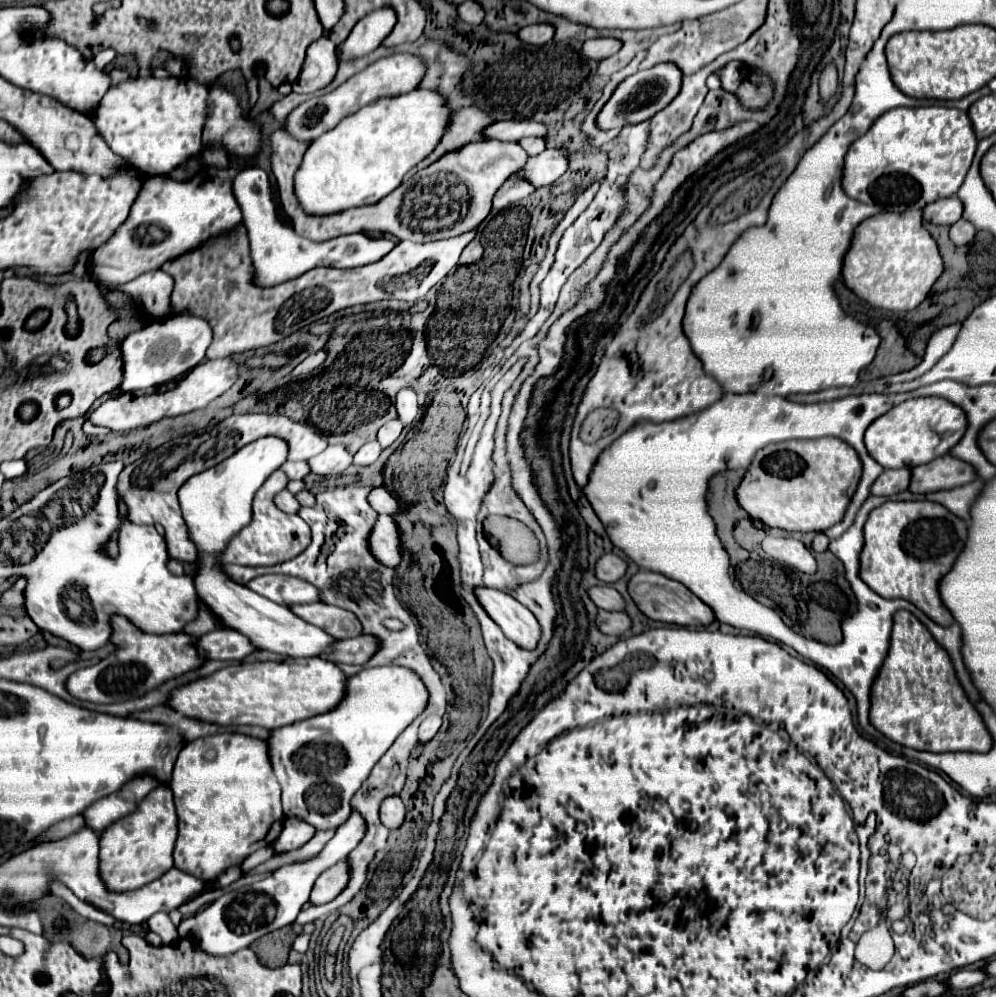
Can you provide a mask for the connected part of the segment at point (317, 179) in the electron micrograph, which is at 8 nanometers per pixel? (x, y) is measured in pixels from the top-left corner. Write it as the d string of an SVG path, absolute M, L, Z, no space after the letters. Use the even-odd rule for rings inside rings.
M412 90L360 108L308 146L294 178L296 200L312 216L376 204L402 182L412 166L434 150L448 122L446 100L434 90Z

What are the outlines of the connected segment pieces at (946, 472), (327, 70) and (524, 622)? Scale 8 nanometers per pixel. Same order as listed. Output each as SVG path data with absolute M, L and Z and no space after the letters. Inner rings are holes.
M940 456L924 466L912 466L910 470L912 470L912 478L908 490L914 494L950 490L968 484L976 478L972 466L952 456Z
M320 36L320 40L308 46L300 76L292 84L294 92L316 92L318 88L324 88L328 82L332 82L338 70L334 48L336 44L328 36Z
M476 586L474 594L486 614L502 628L506 638L526 650L536 648L540 638L540 624L526 606L522 606L510 594L488 586Z

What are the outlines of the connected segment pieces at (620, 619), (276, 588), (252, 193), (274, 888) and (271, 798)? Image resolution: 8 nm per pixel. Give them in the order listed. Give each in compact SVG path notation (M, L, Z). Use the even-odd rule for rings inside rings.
M598 610L596 628L598 628L602 634L622 636L622 634L626 634L628 628L630 628L630 618L628 618L624 612L604 612L604 610Z
M266 574L260 578L254 578L252 582L246 584L250 590L256 594L290 606L290 604L306 604L306 602L318 602L320 592L308 584L306 580L294 578L294 576L282 576L282 574Z
M248 166L234 178L234 196L242 208L242 218L248 228L250 238L250 258L254 266L254 282L256 286L276 286L286 280L294 280L304 272L326 266L326 268L356 268L364 264L372 264L380 260L388 250L396 246L390 238L368 238L366 234L348 234L332 238L330 242L310 242L300 238L292 226L284 224L276 216L276 203L270 190L270 180L266 170L258 166Z
M352 812L348 820L344 822L344 826L340 826L336 830L336 836L314 858L284 864L284 866L276 868L268 878L220 896L216 902L212 902L202 912L198 912L190 918L184 918L178 924L178 936L192 938L196 948L200 948L212 956L228 956L242 948L248 948L254 940L262 938L268 932L274 932L286 924L292 924L296 920L298 912L302 910L302 906L308 902L310 890L312 890L316 878L326 868L344 860L349 852L358 846L365 832L366 823L362 820L362 816L358 812Z
M216 734L184 744L172 770L170 788L174 794L174 806L178 814L174 866L204 882L212 882L228 866L242 864L242 860L246 860L258 848L272 846L272 842L282 832L284 812L280 806L280 788L274 770L270 768L268 746L264 740L248 738L242 734ZM208 750L214 750L212 760L206 758Z

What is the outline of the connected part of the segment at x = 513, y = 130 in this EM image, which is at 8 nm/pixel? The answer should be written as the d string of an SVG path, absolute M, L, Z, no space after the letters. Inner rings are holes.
M500 120L494 122L492 126L488 126L488 130L484 130L484 134L488 134L490 140L510 140L510 142L518 142L524 136L544 136L546 128L538 122L528 122L528 120Z

